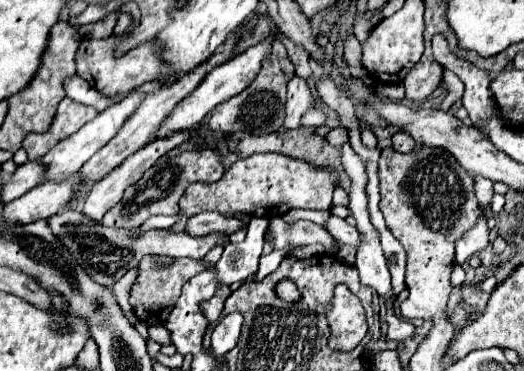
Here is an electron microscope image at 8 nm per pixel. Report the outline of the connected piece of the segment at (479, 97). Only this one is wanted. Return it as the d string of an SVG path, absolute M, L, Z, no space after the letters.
M435 34L433 54L435 54L435 60L441 66L447 66L465 84L463 106L469 112L469 118L473 120L473 124L487 120L489 118L489 108L493 106L493 100L491 100L493 94L489 90L489 84L491 84L489 74L485 70L477 68L475 64L471 64L469 60L463 60L459 56L455 56L449 50L449 44L447 44L443 34Z

